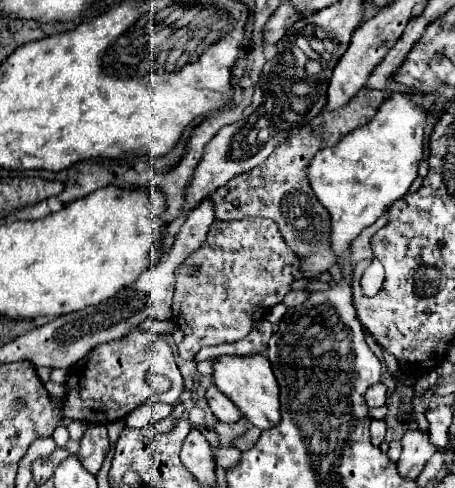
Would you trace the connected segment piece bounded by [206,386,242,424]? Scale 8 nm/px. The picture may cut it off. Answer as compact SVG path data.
M210 386L210 388L208 388L206 400L208 400L210 410L214 412L214 416L216 416L220 422L234 424L234 422L238 422L238 420L242 418L242 414L238 412L238 408L236 408L216 386Z

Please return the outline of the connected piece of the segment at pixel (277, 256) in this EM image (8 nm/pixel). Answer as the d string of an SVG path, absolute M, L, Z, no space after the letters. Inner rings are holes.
M244 218L236 222L216 220L210 226L204 246L192 252L176 270L176 292L172 322L184 332L178 354L194 360L200 348L236 342L250 334L266 310L280 304L290 284L300 278L300 264L288 252L274 220Z

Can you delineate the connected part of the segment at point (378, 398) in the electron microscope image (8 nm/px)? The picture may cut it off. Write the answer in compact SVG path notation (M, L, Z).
M382 382L372 384L372 388L368 388L368 392L364 394L364 398L366 398L366 404L368 404L370 408L384 406L384 402L386 402L386 386L384 386Z

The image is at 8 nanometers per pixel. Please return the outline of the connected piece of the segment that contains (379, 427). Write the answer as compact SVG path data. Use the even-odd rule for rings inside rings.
M372 420L372 424L370 424L370 442L374 446L380 446L384 442L384 434L386 434L384 420Z

